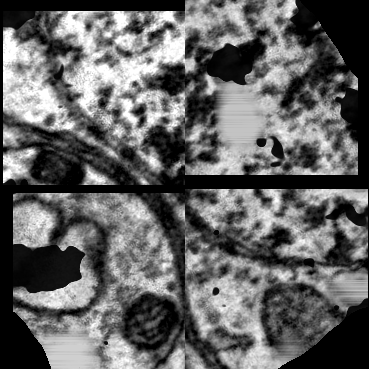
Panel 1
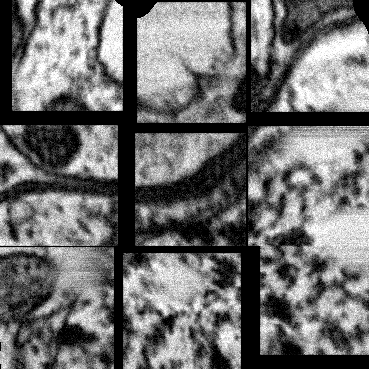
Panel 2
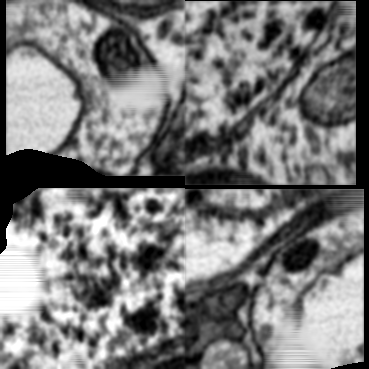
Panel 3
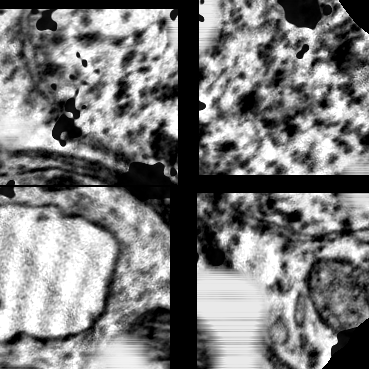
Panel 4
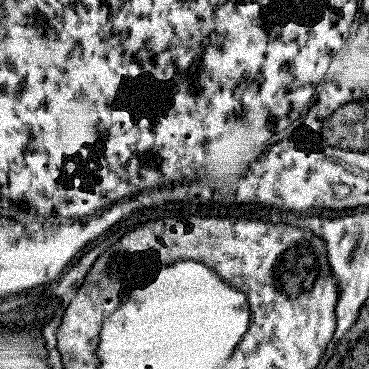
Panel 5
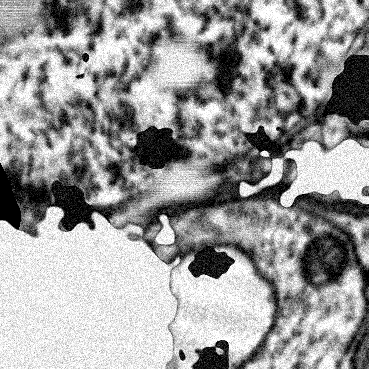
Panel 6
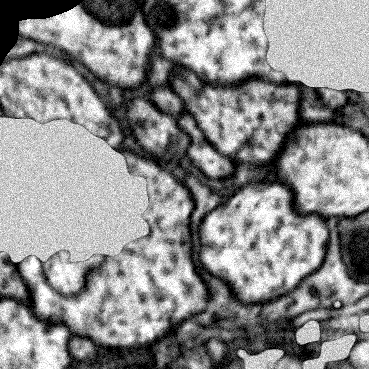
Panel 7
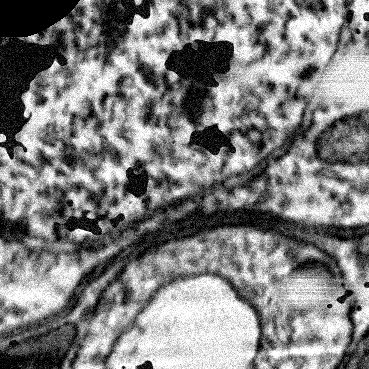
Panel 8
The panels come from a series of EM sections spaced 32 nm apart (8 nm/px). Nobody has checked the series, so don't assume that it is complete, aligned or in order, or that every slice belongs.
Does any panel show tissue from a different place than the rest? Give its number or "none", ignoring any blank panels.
7

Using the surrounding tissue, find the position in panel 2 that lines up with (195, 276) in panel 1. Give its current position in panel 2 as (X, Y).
(84, 204)

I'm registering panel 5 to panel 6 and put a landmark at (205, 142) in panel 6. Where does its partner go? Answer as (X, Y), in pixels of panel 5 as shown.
(176, 152)

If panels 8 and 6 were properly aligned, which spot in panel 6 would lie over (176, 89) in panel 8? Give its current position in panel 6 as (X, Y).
(207, 55)

